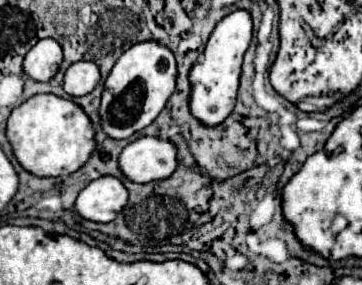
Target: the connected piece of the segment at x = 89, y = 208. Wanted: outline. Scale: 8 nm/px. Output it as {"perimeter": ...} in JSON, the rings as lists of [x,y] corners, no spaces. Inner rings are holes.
{"perimeter":[[[103,176],[87,184],[75,202],[75,212],[91,222],[111,222],[127,204],[125,186],[113,178]]]}

